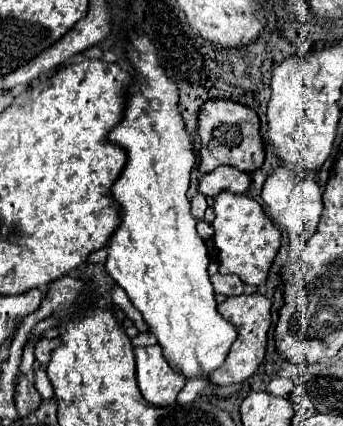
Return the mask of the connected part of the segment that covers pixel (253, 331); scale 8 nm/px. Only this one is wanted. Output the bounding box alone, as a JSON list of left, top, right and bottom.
[208,293,270,385]

